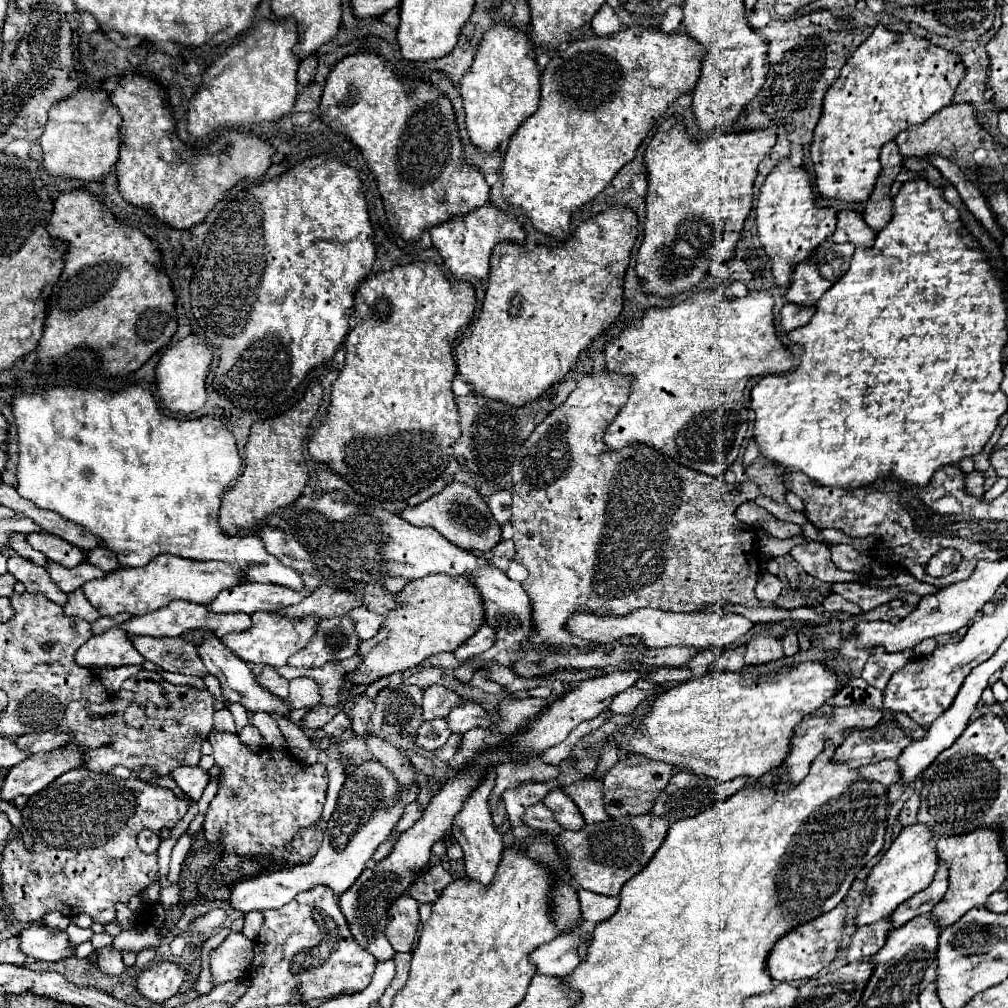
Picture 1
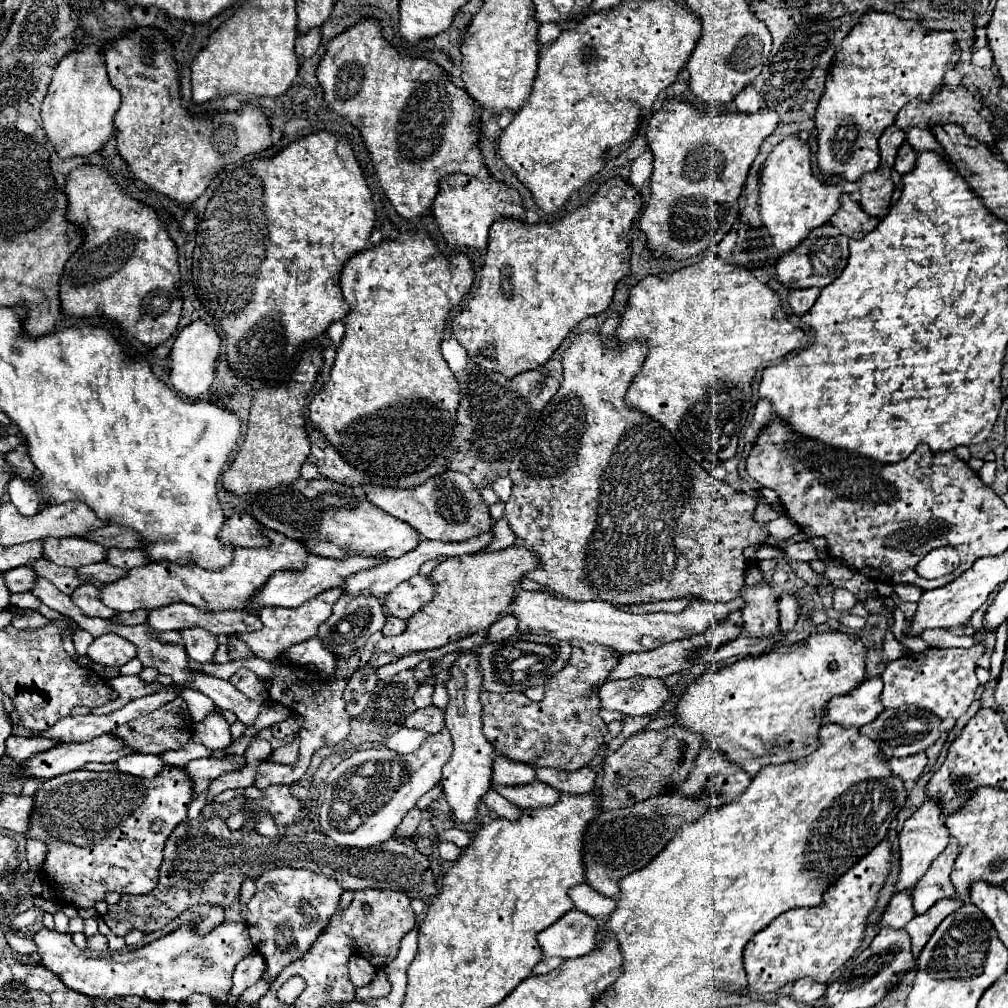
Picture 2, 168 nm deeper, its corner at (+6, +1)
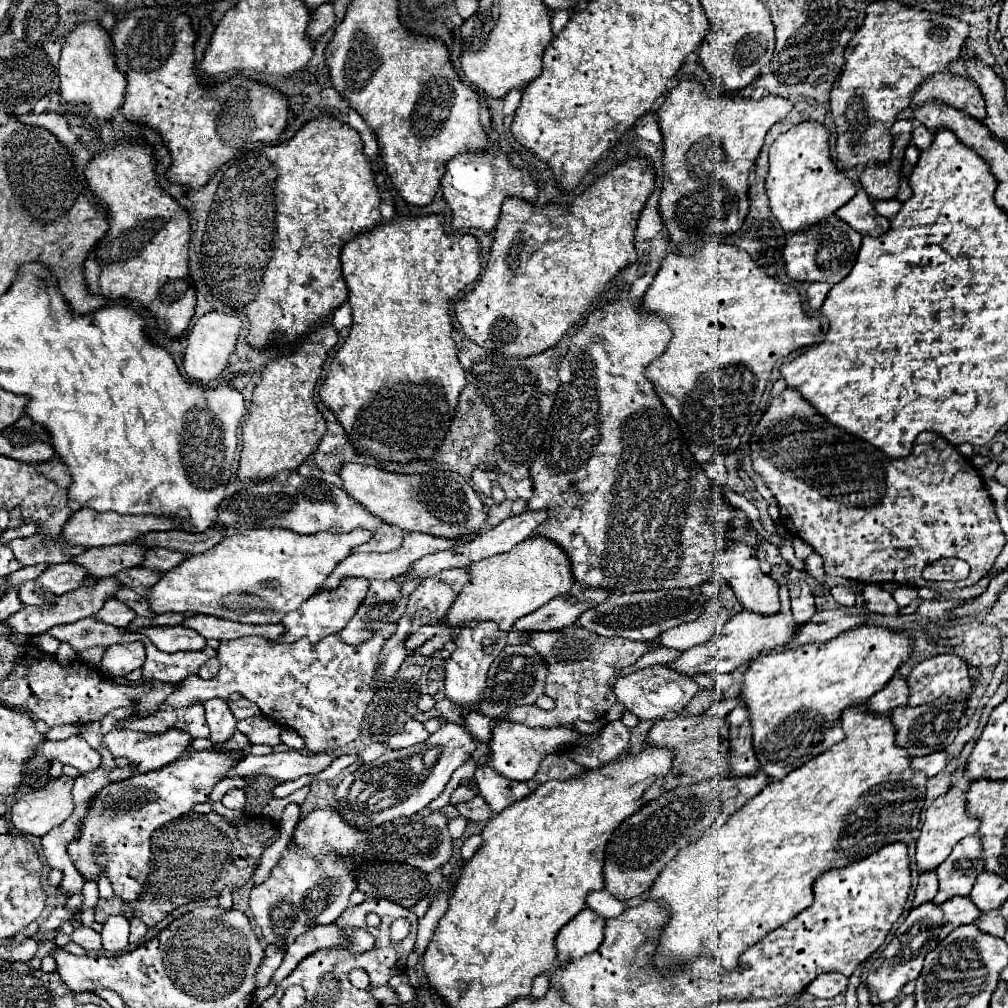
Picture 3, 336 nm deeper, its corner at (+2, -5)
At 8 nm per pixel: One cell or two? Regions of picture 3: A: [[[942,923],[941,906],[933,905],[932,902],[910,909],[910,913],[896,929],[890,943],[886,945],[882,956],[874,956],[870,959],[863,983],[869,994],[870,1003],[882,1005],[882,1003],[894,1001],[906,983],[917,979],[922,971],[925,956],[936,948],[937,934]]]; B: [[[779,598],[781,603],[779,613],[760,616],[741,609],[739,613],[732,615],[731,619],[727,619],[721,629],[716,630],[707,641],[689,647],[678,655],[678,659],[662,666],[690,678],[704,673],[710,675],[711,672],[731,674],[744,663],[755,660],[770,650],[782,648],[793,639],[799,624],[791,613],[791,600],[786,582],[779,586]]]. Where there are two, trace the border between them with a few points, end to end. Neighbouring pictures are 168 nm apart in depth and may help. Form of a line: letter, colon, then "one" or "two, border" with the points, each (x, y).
A: one
B: one

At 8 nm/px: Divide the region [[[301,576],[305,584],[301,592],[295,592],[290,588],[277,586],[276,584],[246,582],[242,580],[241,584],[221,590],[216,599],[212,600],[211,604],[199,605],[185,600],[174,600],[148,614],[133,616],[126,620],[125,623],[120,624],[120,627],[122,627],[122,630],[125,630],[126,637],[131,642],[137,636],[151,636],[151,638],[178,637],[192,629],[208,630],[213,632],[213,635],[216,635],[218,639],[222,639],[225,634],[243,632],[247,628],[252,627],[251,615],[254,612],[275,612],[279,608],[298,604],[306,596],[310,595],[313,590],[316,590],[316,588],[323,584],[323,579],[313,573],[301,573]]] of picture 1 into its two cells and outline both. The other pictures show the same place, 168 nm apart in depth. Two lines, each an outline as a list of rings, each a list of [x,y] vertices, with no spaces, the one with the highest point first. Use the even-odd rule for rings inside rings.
[[[301,573],[301,576],[305,584],[301,592],[276,584],[242,580],[241,584],[221,590],[207,607],[210,611],[221,614],[243,612],[252,615],[261,611],[275,612],[279,608],[302,602],[306,596],[323,584],[323,579],[313,573]]]
[[[179,599],[169,602],[166,606],[153,610],[148,614],[133,616],[126,620],[125,623],[120,624],[120,627],[125,630],[126,637],[131,642],[137,636],[151,636],[151,638],[178,637],[192,629],[208,630],[213,632],[213,635],[216,635],[218,639],[222,639],[225,634],[243,632],[252,627],[252,619],[251,615],[243,612],[231,614],[214,613],[209,610],[207,605],[193,604]]]

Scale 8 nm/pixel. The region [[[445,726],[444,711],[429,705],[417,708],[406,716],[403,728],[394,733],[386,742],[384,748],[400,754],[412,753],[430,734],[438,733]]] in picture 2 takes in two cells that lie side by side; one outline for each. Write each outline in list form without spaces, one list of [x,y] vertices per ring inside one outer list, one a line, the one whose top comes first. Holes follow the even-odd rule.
[[[432,705],[417,708],[403,721],[403,727],[407,729],[422,729],[430,734],[438,733],[444,726],[444,711]]]
[[[403,727],[388,738],[383,743],[383,747],[400,752],[400,754],[412,753],[429,735],[430,733],[422,729],[407,729],[407,727]]]

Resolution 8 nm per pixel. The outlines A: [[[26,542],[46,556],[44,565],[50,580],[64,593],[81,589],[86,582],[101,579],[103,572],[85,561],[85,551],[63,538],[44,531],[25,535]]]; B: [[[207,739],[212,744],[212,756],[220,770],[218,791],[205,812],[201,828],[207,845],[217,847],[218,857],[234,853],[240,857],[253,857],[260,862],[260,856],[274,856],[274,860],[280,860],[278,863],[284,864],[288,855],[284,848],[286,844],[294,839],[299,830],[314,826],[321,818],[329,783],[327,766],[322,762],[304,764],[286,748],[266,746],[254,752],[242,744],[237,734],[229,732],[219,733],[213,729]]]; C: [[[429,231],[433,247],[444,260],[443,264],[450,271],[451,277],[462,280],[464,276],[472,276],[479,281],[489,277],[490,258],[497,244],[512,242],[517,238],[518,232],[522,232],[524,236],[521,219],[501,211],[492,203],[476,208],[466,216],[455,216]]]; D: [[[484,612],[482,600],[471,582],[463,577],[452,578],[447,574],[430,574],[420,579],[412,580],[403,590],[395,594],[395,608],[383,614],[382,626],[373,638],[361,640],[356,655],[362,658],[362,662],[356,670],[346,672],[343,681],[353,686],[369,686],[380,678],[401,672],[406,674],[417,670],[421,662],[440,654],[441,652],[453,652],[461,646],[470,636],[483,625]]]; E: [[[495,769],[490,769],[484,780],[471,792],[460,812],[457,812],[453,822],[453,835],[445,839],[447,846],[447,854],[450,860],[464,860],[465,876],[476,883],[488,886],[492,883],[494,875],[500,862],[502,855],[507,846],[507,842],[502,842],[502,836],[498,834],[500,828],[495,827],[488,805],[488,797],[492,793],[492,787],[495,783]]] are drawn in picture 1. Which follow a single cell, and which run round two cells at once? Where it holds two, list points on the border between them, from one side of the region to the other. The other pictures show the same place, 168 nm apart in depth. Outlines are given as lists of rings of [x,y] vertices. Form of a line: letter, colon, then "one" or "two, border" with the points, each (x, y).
A: two, border (47, 560), (50, 559), (65, 567), (72, 567), (84, 561)
B: one
C: one
D: one
E: two, border (452, 836), (461, 848), (463, 858)

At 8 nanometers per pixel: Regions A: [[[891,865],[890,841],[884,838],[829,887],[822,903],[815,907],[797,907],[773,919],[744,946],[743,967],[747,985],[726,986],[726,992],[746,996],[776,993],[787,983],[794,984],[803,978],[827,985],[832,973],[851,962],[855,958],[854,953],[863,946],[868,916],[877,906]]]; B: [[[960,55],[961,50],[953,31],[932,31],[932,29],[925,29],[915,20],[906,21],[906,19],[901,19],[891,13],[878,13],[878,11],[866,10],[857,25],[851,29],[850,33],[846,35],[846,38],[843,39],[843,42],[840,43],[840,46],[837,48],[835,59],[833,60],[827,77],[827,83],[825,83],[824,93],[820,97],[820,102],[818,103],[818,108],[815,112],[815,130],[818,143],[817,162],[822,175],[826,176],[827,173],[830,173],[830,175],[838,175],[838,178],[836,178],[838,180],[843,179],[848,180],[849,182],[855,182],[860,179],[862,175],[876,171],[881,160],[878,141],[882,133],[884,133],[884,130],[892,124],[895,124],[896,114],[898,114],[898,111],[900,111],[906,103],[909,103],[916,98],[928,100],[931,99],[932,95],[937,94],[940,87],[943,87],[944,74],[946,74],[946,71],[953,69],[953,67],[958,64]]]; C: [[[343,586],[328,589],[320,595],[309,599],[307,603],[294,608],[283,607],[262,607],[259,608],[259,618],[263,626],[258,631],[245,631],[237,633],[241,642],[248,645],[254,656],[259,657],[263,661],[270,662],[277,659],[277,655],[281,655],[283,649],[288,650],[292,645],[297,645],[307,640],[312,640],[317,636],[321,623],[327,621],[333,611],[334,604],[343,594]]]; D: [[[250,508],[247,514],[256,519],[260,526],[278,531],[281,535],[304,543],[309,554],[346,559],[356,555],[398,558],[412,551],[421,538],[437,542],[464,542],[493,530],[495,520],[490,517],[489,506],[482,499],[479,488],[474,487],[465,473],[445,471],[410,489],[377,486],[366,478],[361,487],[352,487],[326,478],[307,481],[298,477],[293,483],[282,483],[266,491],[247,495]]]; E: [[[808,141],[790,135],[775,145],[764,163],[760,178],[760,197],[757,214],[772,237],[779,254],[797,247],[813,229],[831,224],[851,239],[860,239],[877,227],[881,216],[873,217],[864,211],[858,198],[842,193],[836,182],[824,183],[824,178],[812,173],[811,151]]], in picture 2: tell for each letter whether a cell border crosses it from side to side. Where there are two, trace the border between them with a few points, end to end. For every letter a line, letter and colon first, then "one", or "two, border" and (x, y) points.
A: one
B: one
C: one
D: two, border (361, 487), (364, 495), (373, 504), (406, 522), (421, 537)
E: two, border (842, 193), (838, 199), (837, 209), (829, 218), (829, 223)

